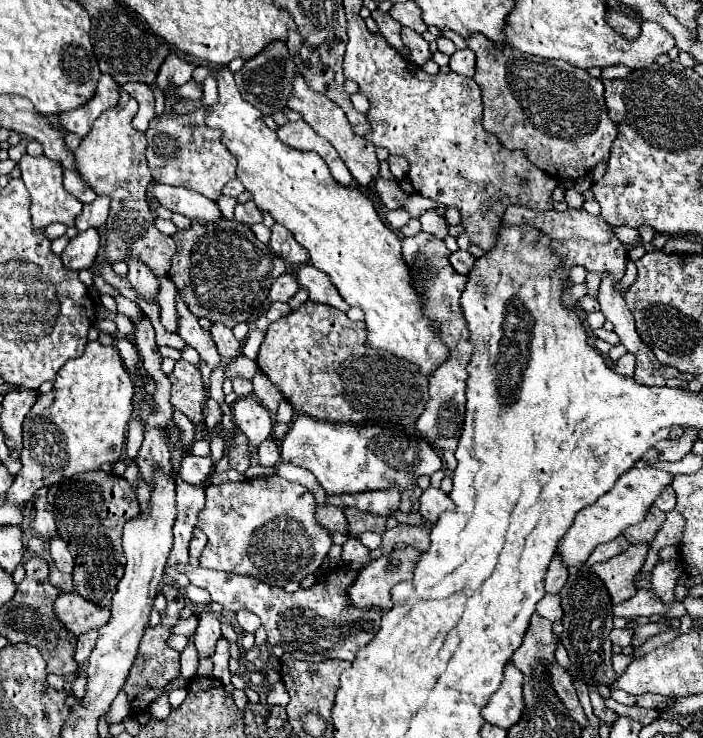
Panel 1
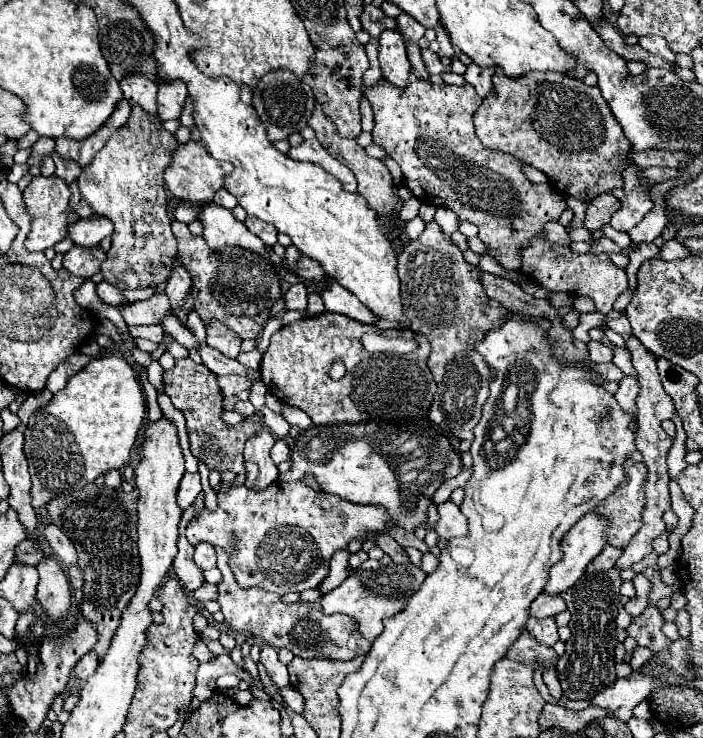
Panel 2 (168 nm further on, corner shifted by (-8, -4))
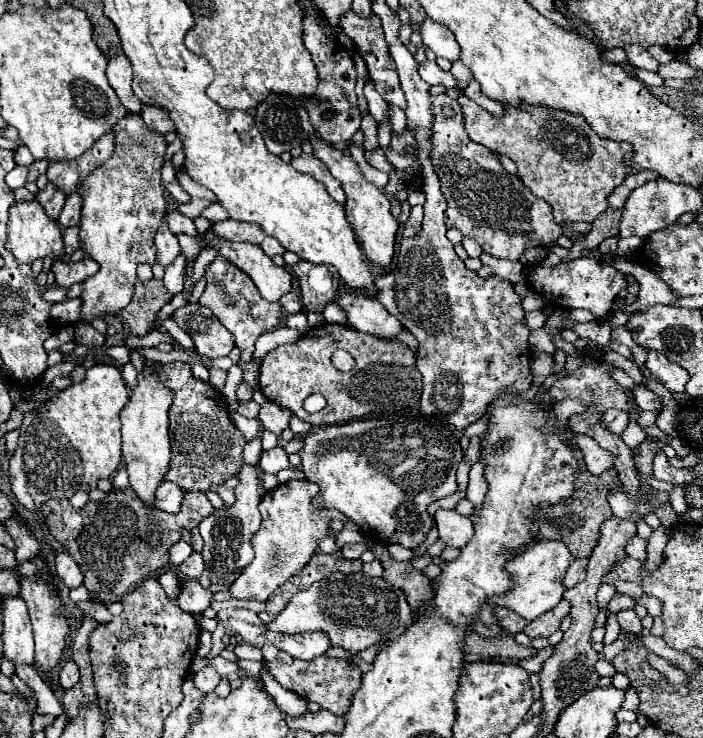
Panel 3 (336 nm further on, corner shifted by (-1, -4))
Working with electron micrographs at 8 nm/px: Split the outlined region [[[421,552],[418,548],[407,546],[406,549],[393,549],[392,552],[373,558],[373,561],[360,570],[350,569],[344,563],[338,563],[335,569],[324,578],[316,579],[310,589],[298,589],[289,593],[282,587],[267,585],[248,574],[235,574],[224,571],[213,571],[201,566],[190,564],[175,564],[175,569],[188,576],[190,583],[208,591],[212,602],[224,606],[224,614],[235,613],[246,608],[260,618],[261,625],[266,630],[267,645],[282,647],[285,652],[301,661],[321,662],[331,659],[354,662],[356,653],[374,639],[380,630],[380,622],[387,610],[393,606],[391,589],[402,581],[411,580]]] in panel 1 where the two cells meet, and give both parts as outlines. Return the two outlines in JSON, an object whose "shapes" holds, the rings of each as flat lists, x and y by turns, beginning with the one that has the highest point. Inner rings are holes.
{"shapes":[[[407,546,406,549,393,549,392,552,373,558,373,561,360,570,354,584,349,586,349,597,356,607,381,607,390,610,393,606,391,589,402,581,411,580,421,552,418,548]],[[344,563,324,578,316,579,310,589,289,593,282,587,267,585,248,574,213,571,201,566,175,564,175,569,188,576,190,583,208,591,212,602,224,606,224,614,246,608,260,618,266,630,267,645,282,647,285,652,301,661,321,662,331,659,354,662,356,653,374,639,387,609,381,607,356,607,349,597,349,586,354,584,359,572]]]}

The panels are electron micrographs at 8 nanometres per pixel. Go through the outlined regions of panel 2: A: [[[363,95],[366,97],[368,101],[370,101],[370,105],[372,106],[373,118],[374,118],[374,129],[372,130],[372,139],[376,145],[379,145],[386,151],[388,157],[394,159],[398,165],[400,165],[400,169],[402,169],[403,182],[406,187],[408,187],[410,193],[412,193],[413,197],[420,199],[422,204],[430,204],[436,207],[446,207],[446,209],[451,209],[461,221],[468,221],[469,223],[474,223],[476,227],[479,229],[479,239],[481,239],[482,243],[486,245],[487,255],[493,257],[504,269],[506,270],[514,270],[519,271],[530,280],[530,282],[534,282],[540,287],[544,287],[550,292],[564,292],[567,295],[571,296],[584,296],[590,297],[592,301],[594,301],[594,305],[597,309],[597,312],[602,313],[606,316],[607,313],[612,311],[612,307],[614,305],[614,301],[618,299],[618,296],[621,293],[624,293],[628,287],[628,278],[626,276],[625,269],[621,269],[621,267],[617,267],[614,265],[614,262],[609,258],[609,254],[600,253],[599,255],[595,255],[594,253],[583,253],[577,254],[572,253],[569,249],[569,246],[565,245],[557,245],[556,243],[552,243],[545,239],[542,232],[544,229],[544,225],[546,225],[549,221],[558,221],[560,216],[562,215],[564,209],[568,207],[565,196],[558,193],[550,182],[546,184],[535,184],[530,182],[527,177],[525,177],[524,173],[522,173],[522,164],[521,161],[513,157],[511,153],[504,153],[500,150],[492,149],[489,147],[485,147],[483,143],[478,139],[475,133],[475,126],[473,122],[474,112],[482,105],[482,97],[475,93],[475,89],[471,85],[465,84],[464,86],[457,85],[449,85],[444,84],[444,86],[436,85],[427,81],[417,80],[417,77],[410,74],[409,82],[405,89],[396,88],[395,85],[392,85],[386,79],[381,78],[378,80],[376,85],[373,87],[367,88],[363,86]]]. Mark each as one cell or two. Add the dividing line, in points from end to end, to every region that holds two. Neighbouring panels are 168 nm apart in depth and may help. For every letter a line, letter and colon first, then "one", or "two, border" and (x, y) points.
A: two, border (541, 234), (537, 234), (520, 251), (520, 269)

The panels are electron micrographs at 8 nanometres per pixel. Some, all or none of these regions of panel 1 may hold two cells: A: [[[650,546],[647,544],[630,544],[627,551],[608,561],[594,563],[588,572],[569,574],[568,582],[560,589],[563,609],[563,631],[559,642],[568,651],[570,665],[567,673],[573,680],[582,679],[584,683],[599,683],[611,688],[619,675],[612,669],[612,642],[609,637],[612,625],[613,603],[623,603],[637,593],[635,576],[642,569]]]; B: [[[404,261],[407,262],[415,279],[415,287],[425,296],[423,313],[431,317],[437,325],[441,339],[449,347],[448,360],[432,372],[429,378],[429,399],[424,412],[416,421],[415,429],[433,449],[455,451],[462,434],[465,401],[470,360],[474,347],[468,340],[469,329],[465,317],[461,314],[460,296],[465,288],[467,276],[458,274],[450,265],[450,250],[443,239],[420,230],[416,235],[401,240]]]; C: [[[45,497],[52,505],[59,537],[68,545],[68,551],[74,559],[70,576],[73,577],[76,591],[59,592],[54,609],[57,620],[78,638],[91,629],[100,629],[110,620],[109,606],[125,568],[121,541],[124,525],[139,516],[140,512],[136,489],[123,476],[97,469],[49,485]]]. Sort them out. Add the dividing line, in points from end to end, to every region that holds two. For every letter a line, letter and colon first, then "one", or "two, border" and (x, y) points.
A: two, border (587, 572), (592, 573), (600, 581), (607, 591), (608, 597), (613, 602)
B: one
C: two, border (75, 592), (93, 602), (108, 607)

